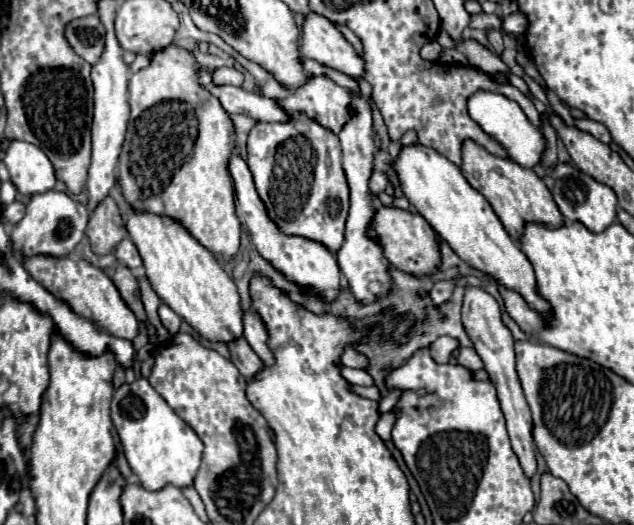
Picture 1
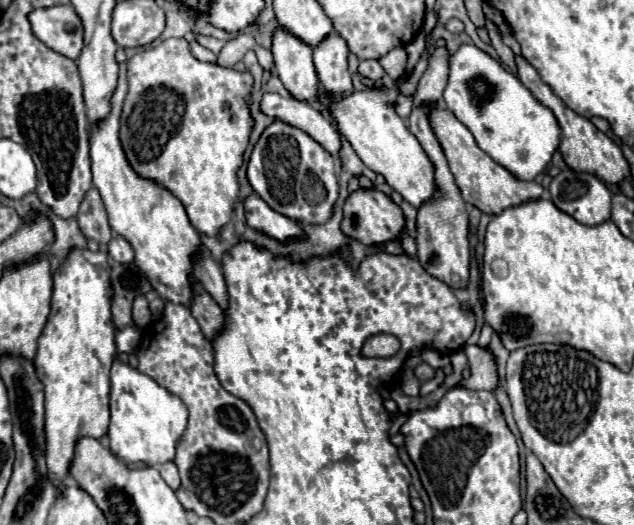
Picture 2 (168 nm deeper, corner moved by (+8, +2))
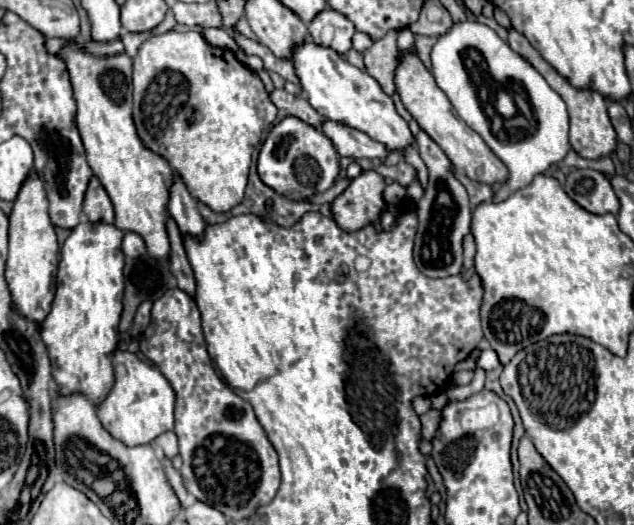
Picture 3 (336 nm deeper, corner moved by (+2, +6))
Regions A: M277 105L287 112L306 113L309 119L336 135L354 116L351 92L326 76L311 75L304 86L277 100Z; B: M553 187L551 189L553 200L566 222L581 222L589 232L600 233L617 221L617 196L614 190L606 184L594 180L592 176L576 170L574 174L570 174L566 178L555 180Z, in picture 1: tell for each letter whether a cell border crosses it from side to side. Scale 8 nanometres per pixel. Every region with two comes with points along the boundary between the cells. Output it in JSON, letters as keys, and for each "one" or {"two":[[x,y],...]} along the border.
{"A":"one","B":"one"}

